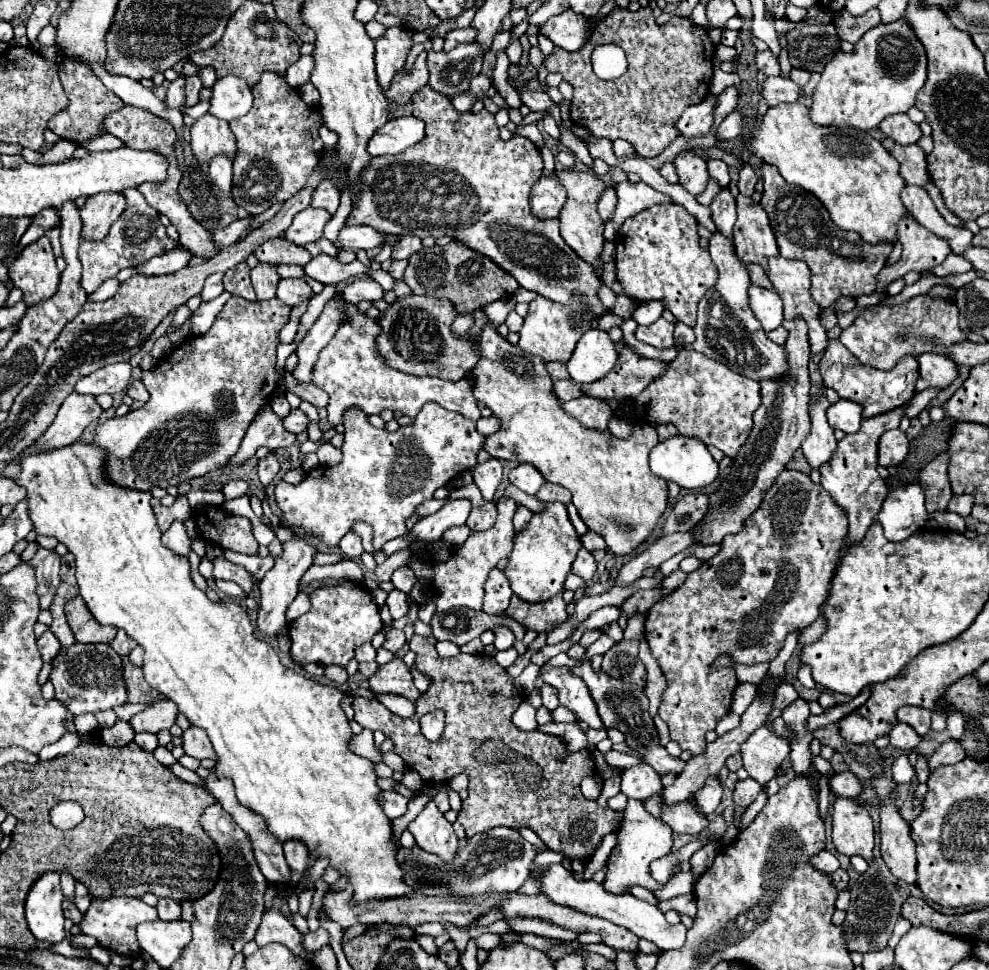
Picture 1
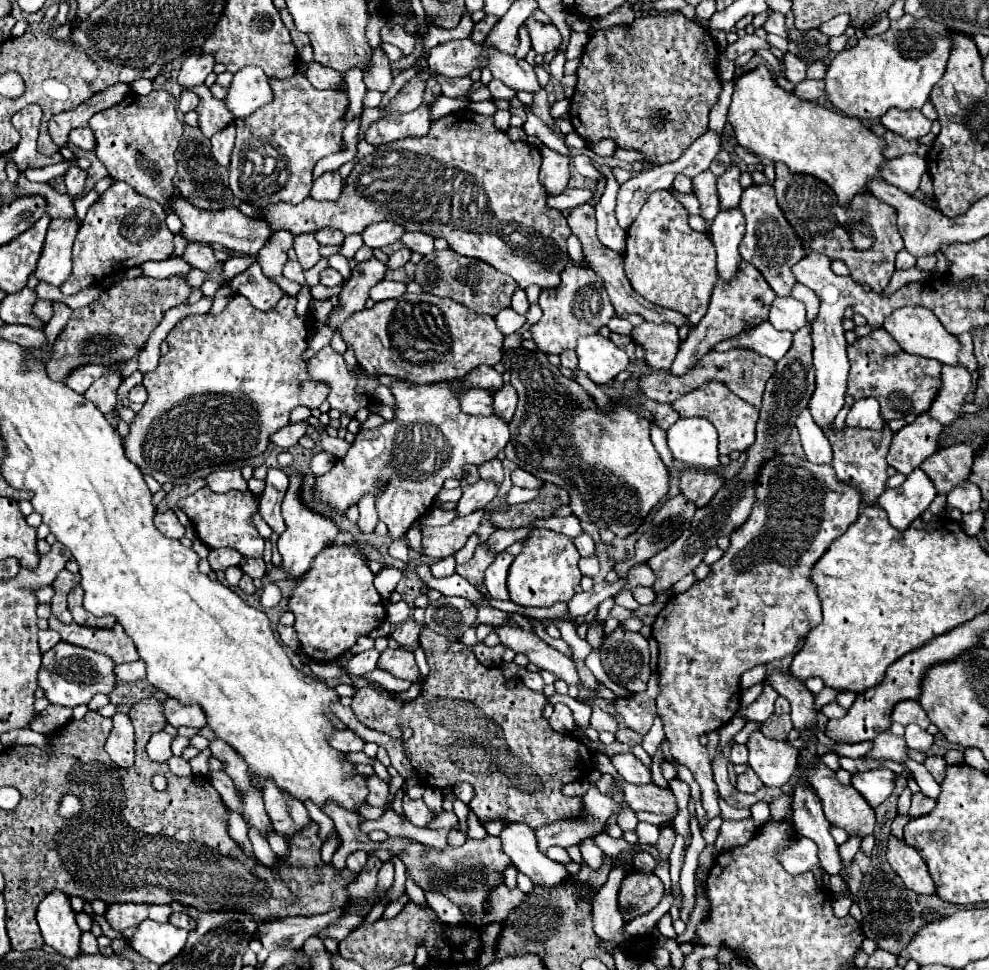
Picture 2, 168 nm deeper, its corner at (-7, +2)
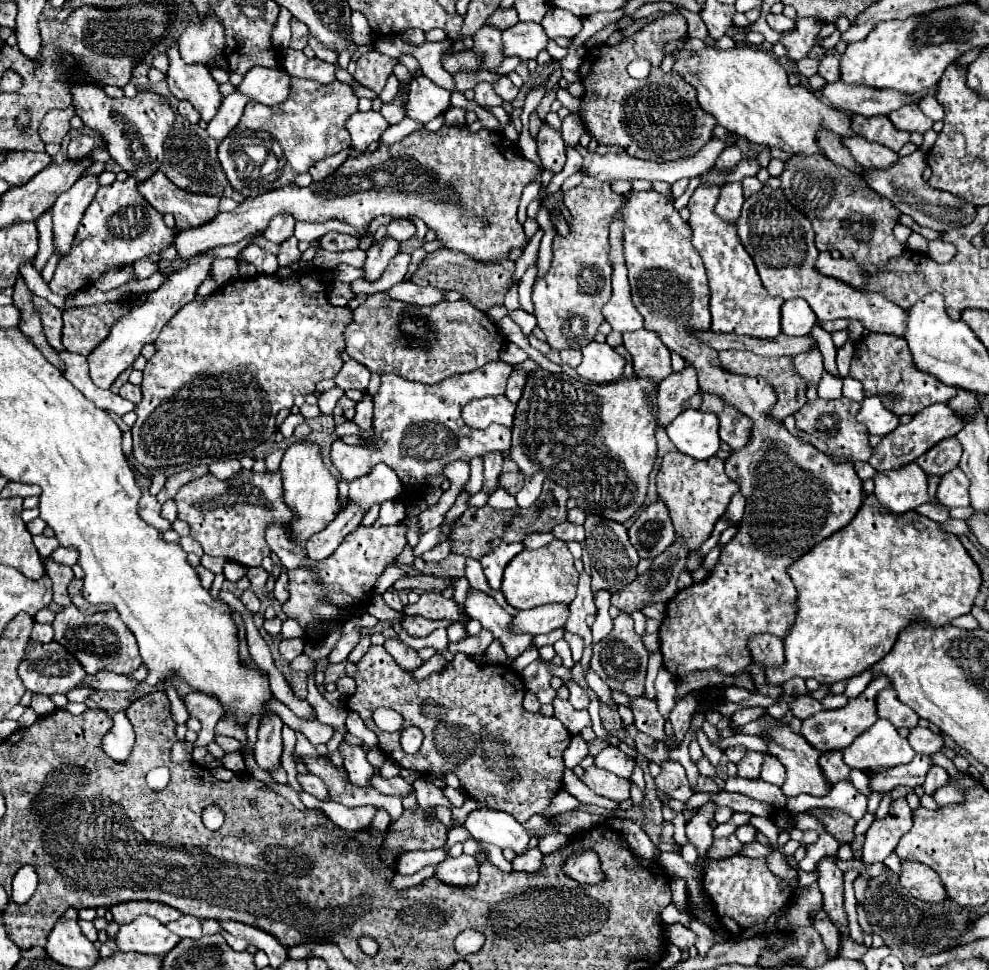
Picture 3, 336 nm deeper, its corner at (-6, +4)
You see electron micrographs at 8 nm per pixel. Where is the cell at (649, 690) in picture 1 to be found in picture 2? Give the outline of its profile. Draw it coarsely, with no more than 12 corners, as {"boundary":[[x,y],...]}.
{"boundary":[[654,723],[644,737],[644,751],[654,757],[664,735],[662,723]]}

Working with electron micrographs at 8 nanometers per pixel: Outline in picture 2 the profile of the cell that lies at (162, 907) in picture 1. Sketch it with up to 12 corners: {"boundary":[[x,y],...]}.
{"boundary":[[174,913],[170,923],[174,927],[192,931],[196,921],[184,913]]}

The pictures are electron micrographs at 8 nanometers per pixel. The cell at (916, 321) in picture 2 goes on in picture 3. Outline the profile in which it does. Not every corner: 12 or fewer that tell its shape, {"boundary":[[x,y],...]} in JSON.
{"boundary":[[781,189],[743,203],[737,235],[773,297],[819,321],[903,337],[907,309],[815,271],[809,219]]}

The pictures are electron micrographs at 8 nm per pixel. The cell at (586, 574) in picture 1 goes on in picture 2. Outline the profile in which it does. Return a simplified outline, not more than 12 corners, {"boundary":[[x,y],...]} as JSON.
{"boundary":[[590,535],[574,537],[574,545],[582,557],[594,555]]}

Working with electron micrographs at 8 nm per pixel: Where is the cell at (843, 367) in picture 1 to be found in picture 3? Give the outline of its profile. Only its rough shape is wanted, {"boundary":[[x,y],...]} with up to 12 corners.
{"boundary":[[869,333],[849,375],[895,415],[947,403],[955,387],[915,369],[907,341]]}

